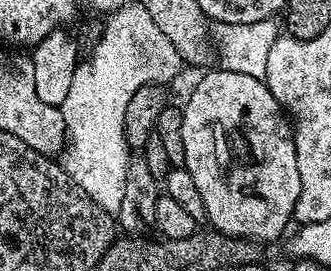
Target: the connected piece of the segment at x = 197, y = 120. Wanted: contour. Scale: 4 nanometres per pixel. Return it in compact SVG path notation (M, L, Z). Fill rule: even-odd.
M221 66L215 67L215 72L210 72L194 89L190 92L190 97L187 98L186 104L181 105L182 110L182 137L184 138L184 158L186 159L185 167L188 170L188 174L192 174L192 182L196 182L196 190L200 190L200 198L204 202L204 208L206 210L206 220L208 221L209 227L213 231L221 232L223 236L240 236L244 240L253 240L255 242L267 242L266 240L274 240L282 231L285 230L289 224L292 224L294 220L294 207L296 202L300 198L300 166L296 166L296 146L294 145L294 129L292 127L291 121L288 119L283 107L279 104L276 97L268 90L265 79L257 80L252 78L248 74L236 74L232 70L223 68Z

